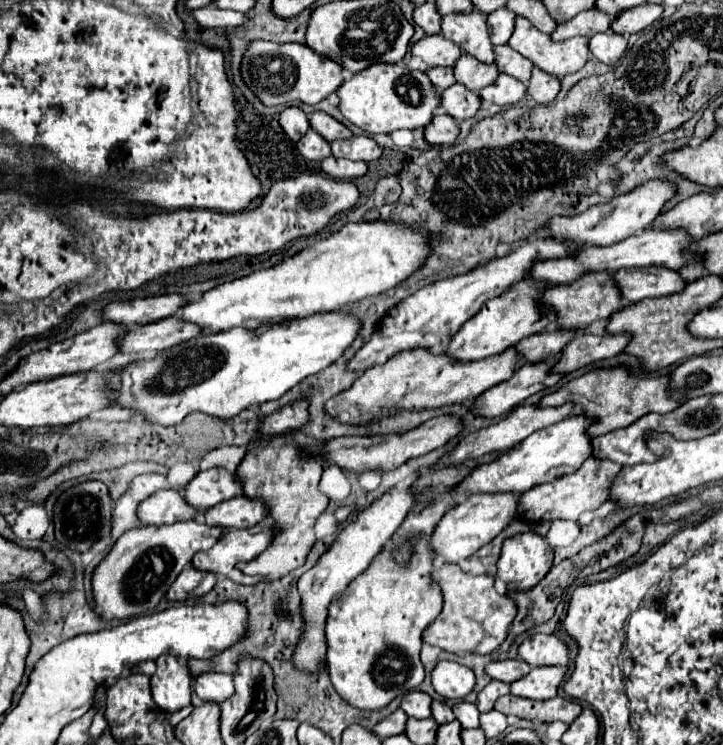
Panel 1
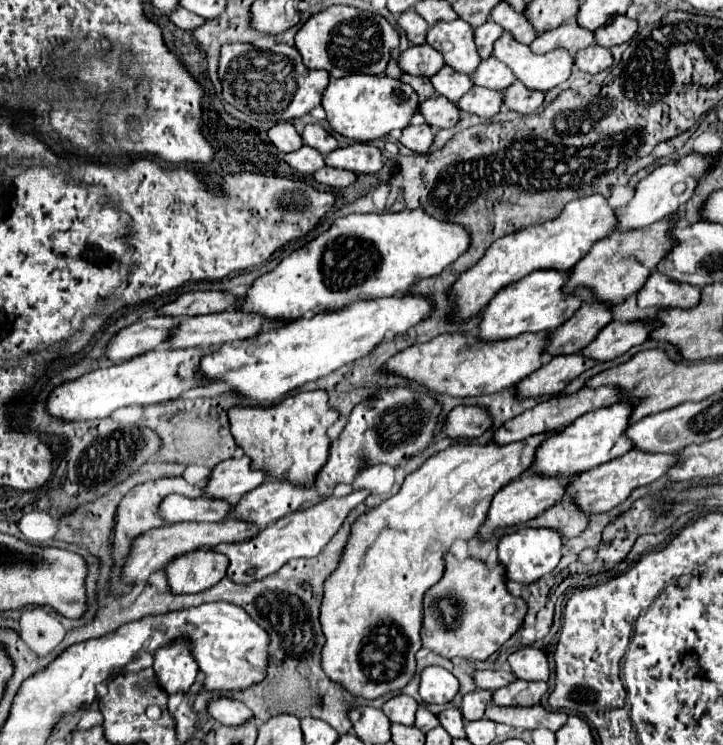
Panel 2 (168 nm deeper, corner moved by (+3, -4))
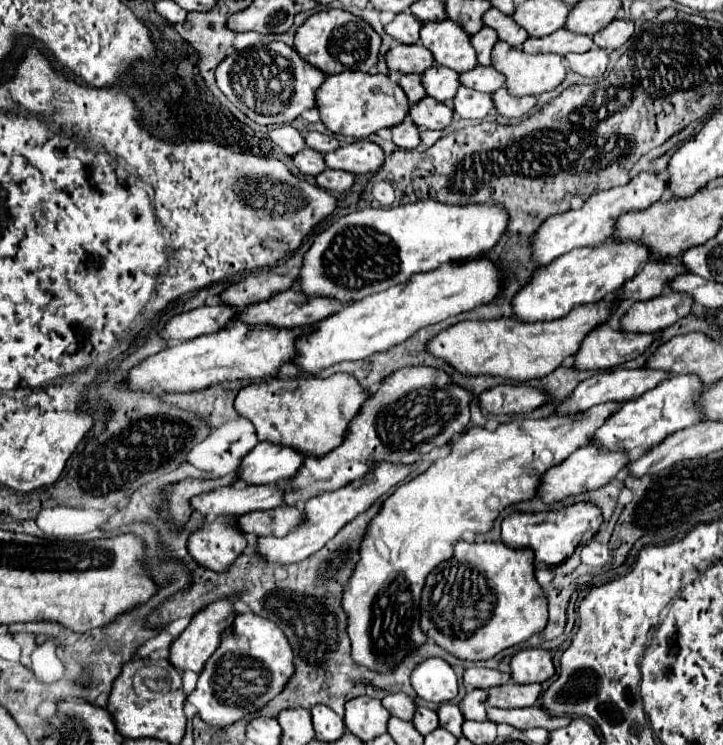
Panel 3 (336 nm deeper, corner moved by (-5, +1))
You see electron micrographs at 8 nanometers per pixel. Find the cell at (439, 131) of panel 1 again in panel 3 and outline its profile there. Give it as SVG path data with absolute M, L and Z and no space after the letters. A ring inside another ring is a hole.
M406 117L400 125L392 127L392 141L402 149L416 149L420 145L420 129Z

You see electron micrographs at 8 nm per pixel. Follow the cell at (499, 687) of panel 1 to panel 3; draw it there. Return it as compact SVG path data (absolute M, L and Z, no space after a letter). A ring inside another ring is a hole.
M472 689L466 693L462 699L462 713L466 719L474 721L486 721L486 699L488 691L486 689Z

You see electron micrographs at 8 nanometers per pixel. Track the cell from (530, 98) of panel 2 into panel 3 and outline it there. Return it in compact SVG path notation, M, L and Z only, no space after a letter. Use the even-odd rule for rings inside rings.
M506 87L494 91L492 99L494 99L496 111L504 117L522 117L536 105L536 97L514 97L508 93Z

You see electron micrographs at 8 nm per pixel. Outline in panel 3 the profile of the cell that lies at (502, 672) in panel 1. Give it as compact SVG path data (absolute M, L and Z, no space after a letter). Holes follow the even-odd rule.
M470 667L464 671L464 685L478 687L478 689L498 687L502 685L502 673L496 669L486 669L486 667Z

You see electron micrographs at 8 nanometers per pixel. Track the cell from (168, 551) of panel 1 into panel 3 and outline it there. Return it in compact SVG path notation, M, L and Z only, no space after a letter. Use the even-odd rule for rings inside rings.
M276 507L270 511L258 511L258 513L246 513L242 517L236 517L236 527L246 535L286 535L290 529L298 527L298 521L302 521L302 513L294 509Z

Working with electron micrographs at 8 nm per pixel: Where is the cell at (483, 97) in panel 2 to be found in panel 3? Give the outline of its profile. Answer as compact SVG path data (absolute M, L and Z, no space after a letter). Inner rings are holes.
M460 87L452 101L452 107L462 119L484 119L490 111L494 111L494 101L490 93Z

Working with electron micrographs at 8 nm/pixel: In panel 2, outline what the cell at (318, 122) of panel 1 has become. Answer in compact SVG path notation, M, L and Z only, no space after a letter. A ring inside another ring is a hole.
M308 124L306 128L304 128L304 132L302 132L302 140L304 140L304 144L306 146L310 146L310 148L316 148L320 154L328 154L328 152L332 152L332 150L336 150L338 148L338 142L336 142L336 138L332 138L324 128L320 128L318 124Z

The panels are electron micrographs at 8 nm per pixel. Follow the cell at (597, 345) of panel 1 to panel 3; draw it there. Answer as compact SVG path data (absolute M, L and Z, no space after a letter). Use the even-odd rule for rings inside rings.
M674 293L658 295L650 301L634 303L620 319L620 331L624 333L658 333L682 317L690 315L690 297L678 297Z

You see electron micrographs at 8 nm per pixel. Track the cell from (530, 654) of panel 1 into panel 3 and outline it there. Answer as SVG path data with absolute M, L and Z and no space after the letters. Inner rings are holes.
M524 649L518 651L512 661L512 679L514 683L544 683L548 681L554 673L556 667L552 663L552 655L546 649Z

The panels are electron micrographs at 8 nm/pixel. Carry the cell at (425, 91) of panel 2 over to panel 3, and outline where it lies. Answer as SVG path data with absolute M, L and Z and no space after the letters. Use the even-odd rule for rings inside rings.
M418 73L416 75L402 75L398 83L402 85L404 93L408 95L410 105L414 105L414 103L418 103L420 99L426 97L426 89L422 85L422 75L418 75Z

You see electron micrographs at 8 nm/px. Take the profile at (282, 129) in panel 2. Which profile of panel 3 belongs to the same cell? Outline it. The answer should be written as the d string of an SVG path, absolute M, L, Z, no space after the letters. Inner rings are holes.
M284 125L284 127L278 127L274 131L268 133L268 137L286 153L286 155L296 155L302 147L306 147L304 143L304 137L300 135L298 129L294 129L292 125Z

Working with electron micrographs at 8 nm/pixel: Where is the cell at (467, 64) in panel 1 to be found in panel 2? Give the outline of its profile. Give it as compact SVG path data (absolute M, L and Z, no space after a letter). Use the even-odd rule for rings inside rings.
M444 66L442 70L438 70L438 74L430 76L430 82L432 82L434 90L440 96L448 98L450 102L458 102L458 98L462 98L474 86L470 76L458 74L458 72L450 70L450 66Z

